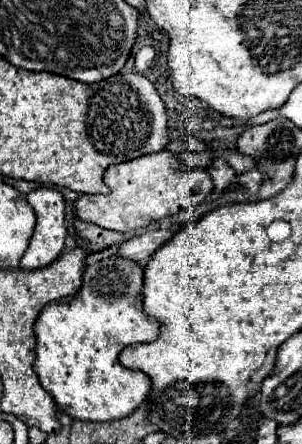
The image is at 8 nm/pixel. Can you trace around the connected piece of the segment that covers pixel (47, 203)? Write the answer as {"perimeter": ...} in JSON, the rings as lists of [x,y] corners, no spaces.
{"perimeter":[[[40,187],[28,195],[28,203],[36,211],[36,227],[30,245],[20,261],[20,269],[42,269],[52,265],[64,251],[66,223],[64,197],[52,187]]]}

